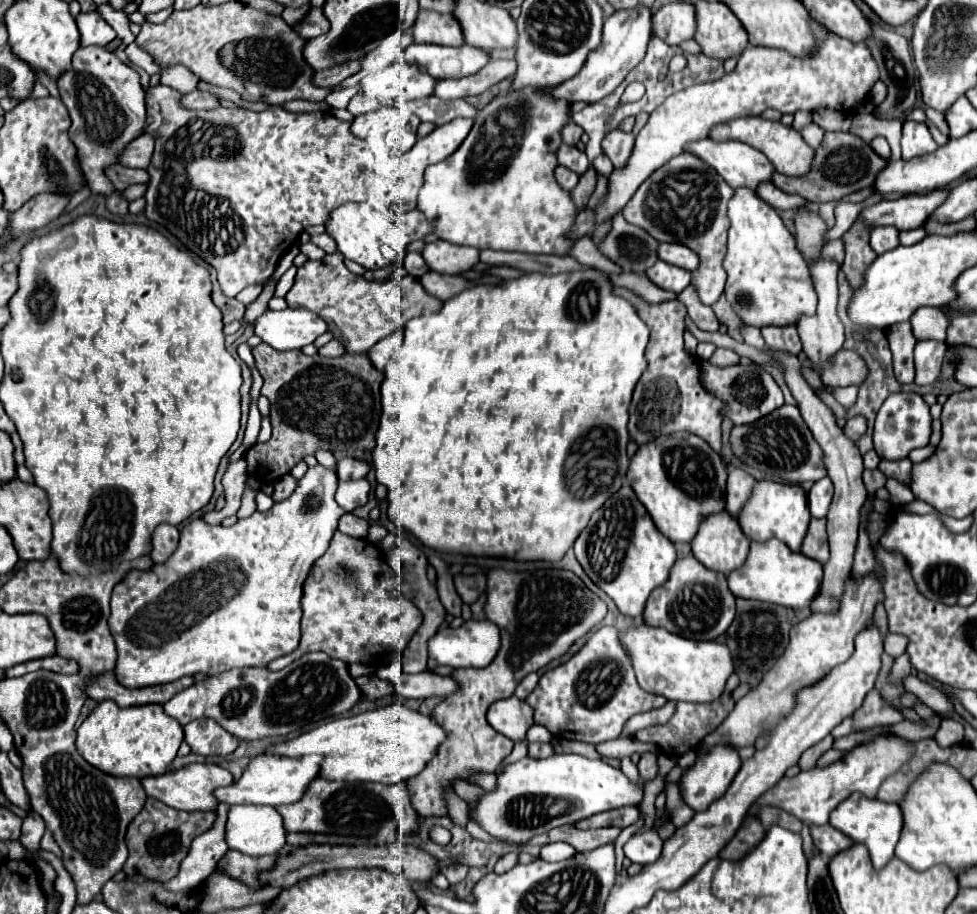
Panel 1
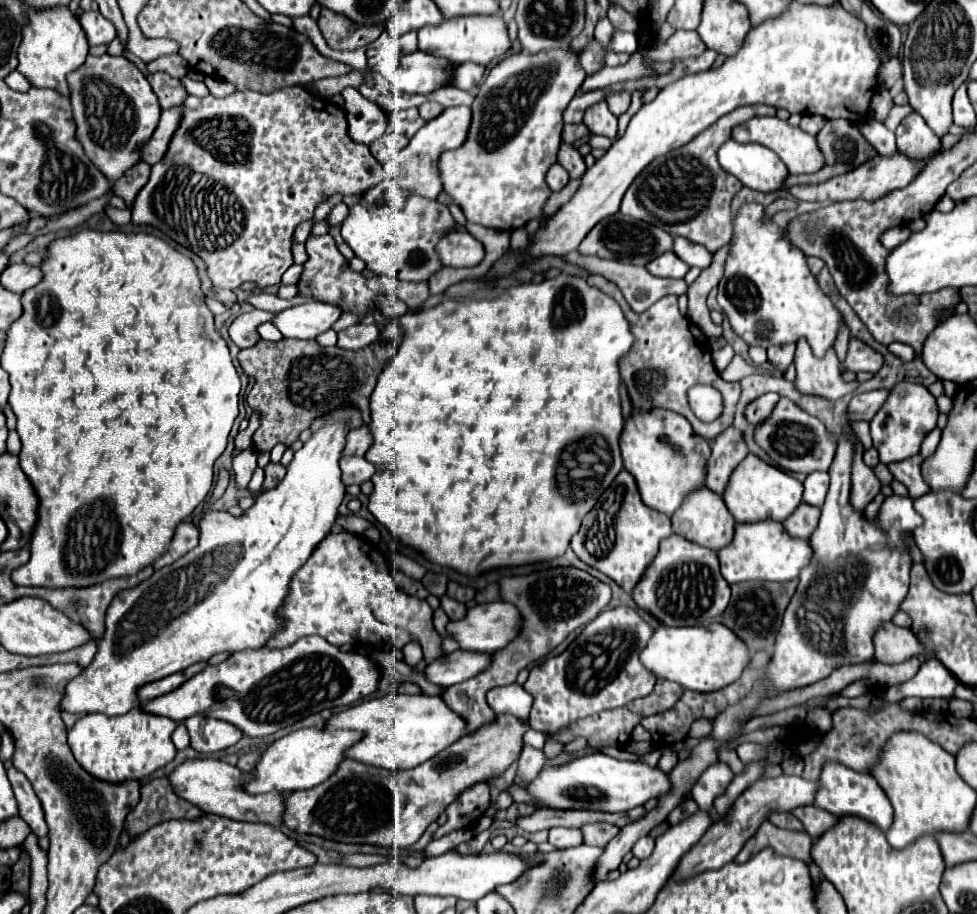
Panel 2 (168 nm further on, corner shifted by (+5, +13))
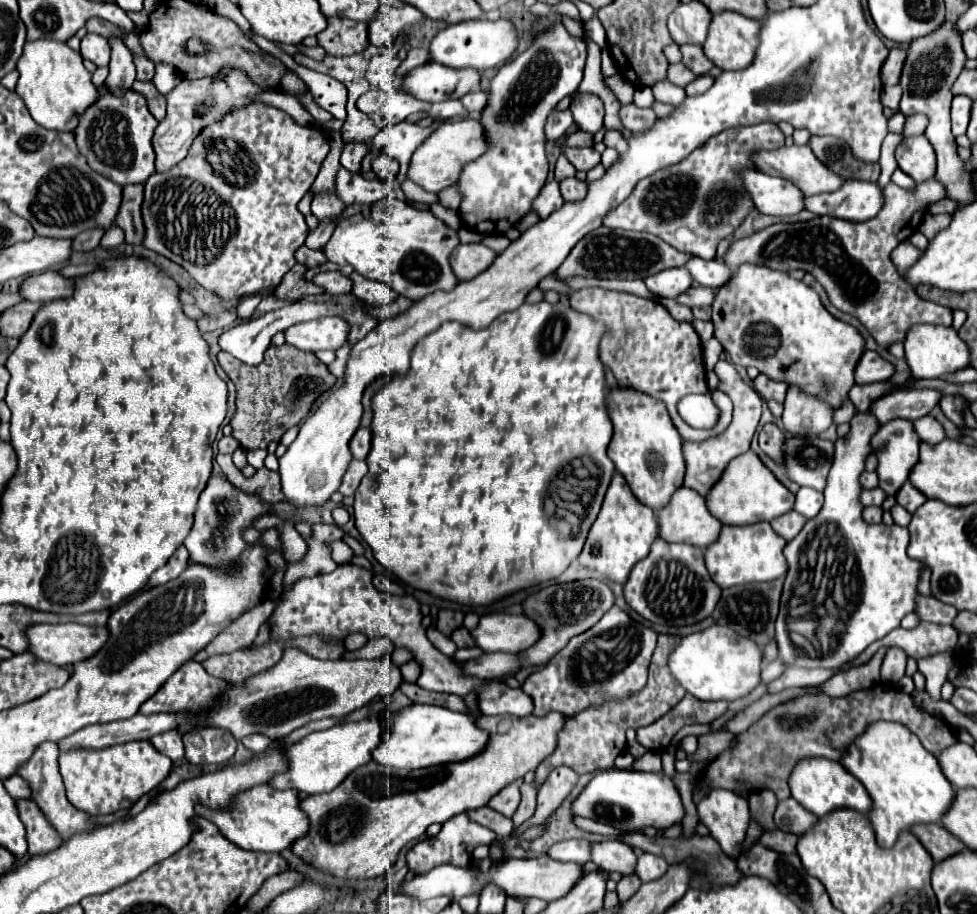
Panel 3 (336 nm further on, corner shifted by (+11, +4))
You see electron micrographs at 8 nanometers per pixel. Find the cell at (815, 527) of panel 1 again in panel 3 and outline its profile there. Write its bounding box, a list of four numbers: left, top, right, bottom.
[770,510,806,540]

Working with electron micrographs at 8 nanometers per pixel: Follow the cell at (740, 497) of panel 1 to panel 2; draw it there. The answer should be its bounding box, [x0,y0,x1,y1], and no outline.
[706,427,748,495]

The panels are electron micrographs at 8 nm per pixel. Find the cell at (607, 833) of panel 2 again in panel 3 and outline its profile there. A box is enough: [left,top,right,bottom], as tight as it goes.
[592,840,636,876]

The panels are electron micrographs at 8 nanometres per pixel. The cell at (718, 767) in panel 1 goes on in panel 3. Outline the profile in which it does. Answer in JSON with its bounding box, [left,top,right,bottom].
[698,790,750,858]

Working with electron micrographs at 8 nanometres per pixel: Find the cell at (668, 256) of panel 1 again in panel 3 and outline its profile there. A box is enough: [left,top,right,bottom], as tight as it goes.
[686,258,732,288]

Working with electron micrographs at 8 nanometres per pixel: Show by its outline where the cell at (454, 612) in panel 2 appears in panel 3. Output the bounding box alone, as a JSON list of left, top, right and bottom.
[452,628,474,648]

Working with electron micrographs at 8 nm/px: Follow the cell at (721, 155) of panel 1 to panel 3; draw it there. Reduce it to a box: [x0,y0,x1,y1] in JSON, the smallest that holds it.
[742,170,804,216]

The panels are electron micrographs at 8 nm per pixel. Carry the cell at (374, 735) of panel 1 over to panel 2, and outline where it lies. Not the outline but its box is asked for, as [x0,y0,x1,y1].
[324,693,466,771]

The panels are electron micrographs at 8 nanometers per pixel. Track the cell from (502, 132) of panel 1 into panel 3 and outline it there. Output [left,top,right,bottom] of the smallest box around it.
[458,20,586,234]

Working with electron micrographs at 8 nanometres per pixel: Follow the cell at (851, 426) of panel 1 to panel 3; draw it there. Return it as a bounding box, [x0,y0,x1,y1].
[872,388,942,424]

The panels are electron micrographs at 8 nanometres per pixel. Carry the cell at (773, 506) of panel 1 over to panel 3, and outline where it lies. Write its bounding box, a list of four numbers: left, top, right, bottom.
[706,450,794,526]

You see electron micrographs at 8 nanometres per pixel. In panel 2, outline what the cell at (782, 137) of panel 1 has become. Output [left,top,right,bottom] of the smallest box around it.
[732,117,824,175]

